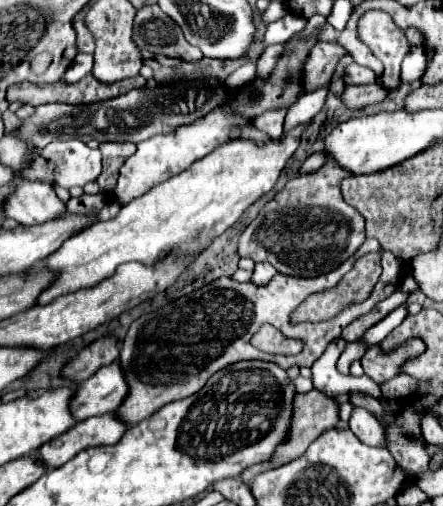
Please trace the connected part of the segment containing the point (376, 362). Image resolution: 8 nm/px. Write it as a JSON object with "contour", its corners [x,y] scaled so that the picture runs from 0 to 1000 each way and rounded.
{"contour":[[[923,670],[923,678],[905,678],[896,694],[860,694],[856,682],[842,682],[819,702],[815,721],[824,729],[824,741],[847,749],[851,757],[865,757],[905,737],[905,717],[914,717],[914,709],[923,706],[932,709],[955,694],[959,694],[959,678],[950,678],[950,670]]]}

